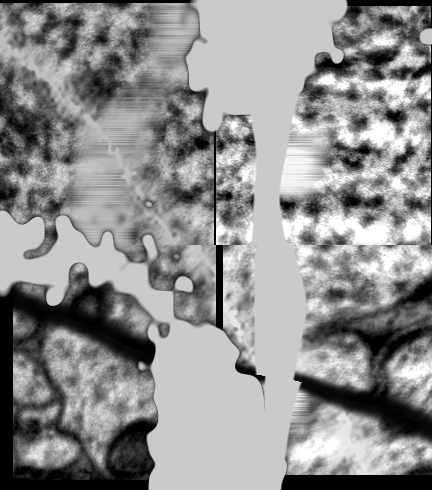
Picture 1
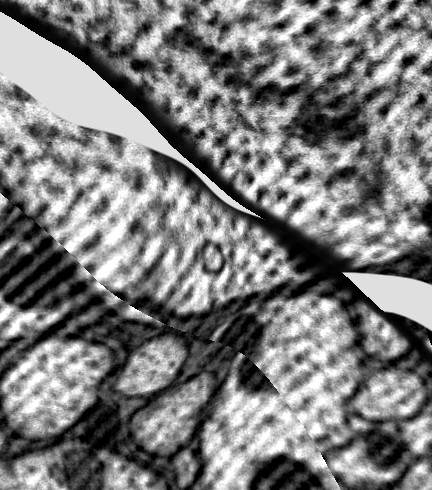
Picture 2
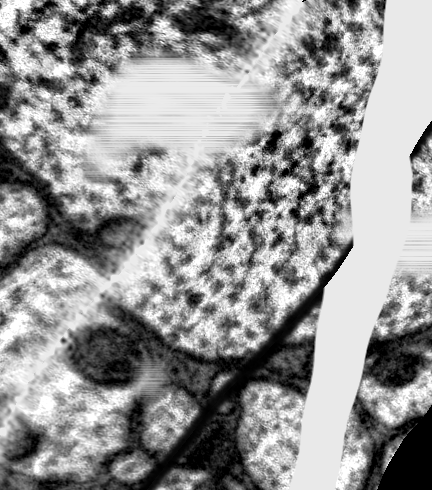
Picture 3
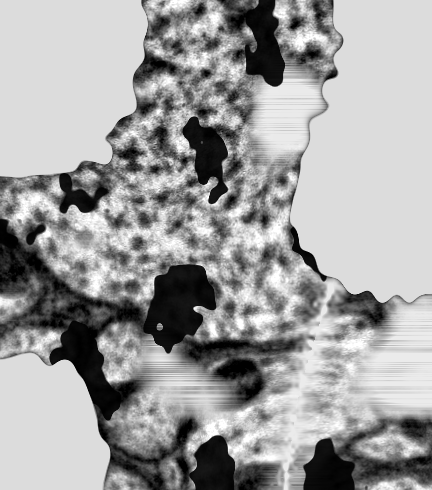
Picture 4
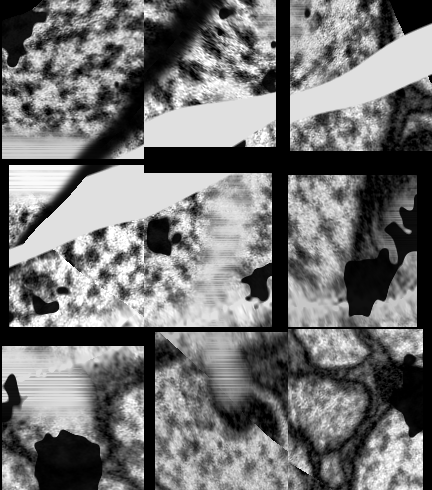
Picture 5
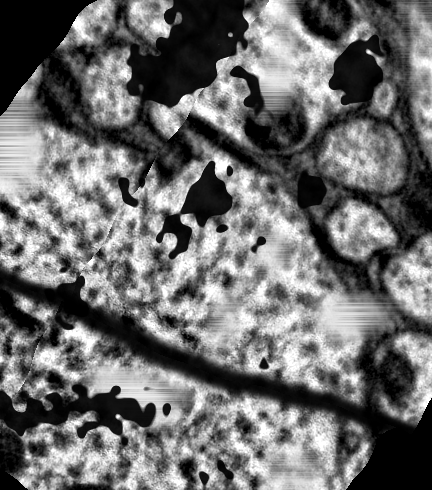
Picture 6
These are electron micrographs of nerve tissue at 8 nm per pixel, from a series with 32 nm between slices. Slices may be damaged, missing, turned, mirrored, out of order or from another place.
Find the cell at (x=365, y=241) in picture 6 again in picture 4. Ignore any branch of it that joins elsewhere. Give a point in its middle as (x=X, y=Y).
(x=120, y=353)

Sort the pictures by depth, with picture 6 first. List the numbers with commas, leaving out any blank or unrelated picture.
6, 3, 1, 4, 2, 5

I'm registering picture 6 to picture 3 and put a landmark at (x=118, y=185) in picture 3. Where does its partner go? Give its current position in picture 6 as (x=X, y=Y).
(x=110, y=208)

